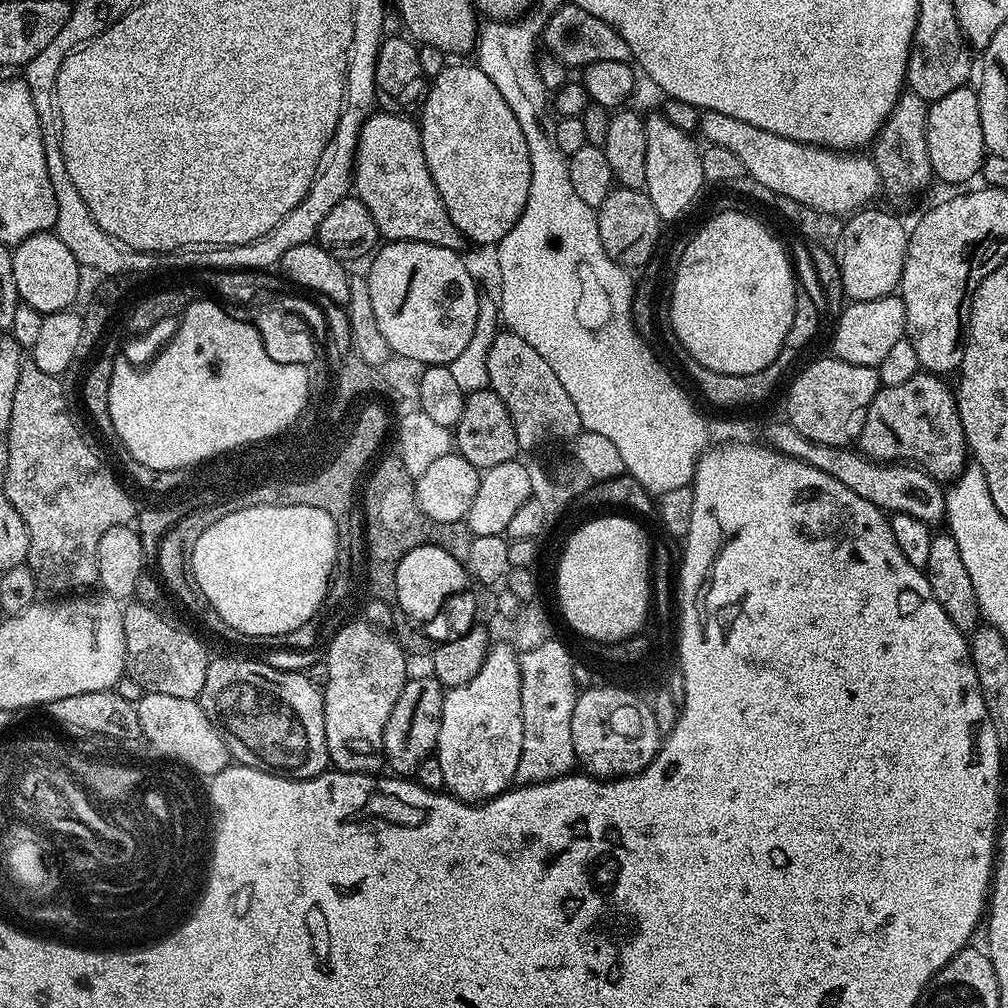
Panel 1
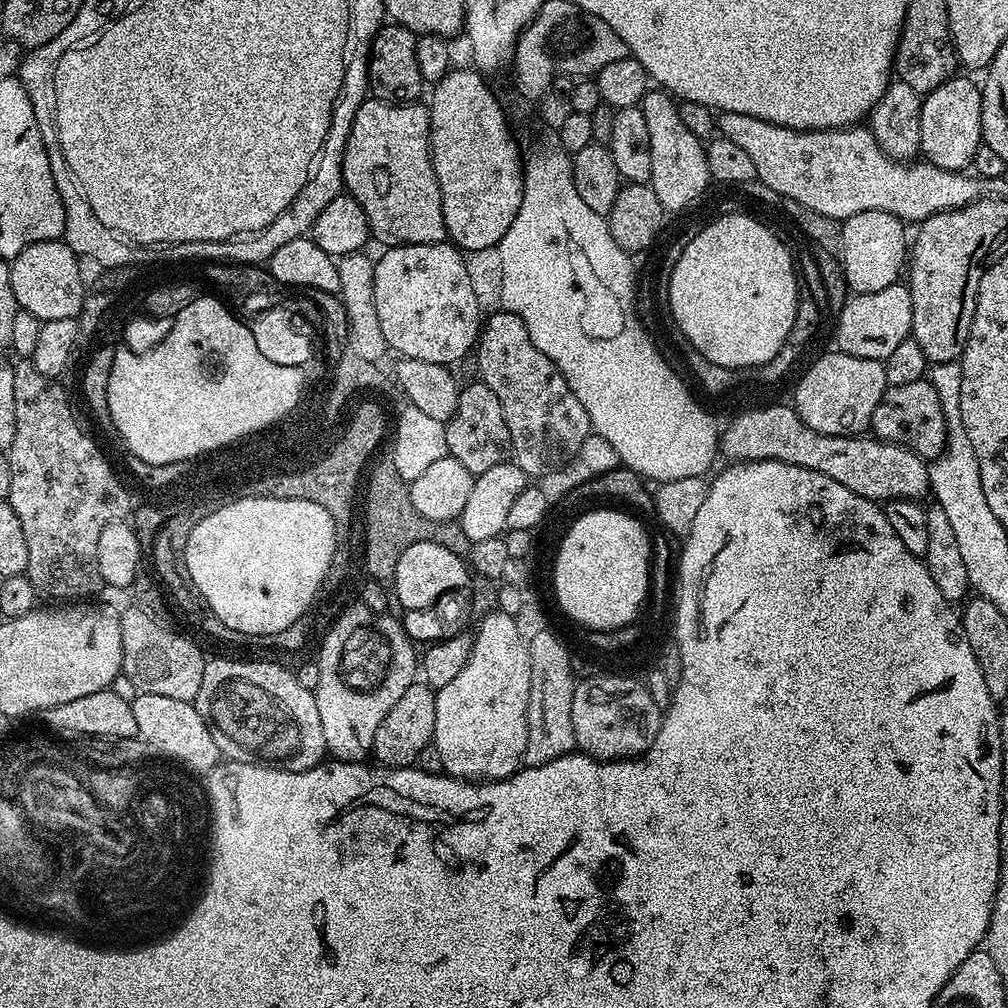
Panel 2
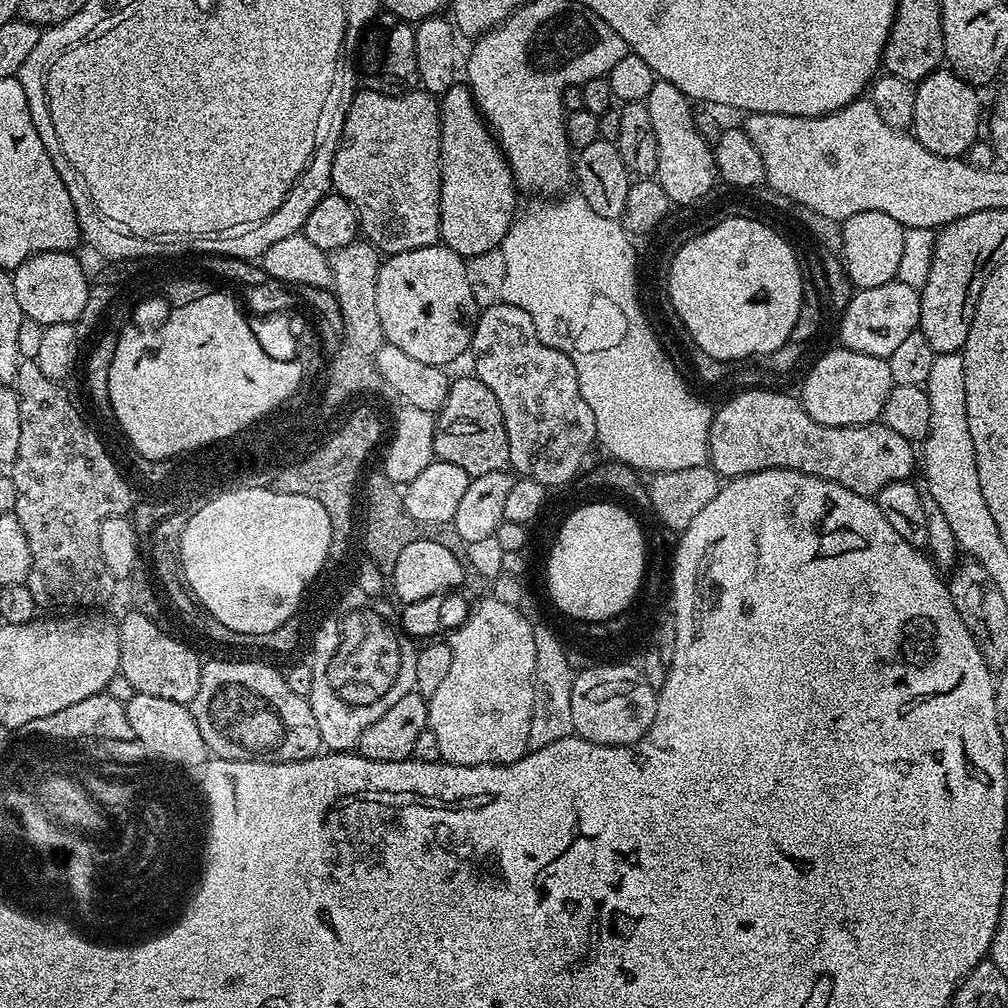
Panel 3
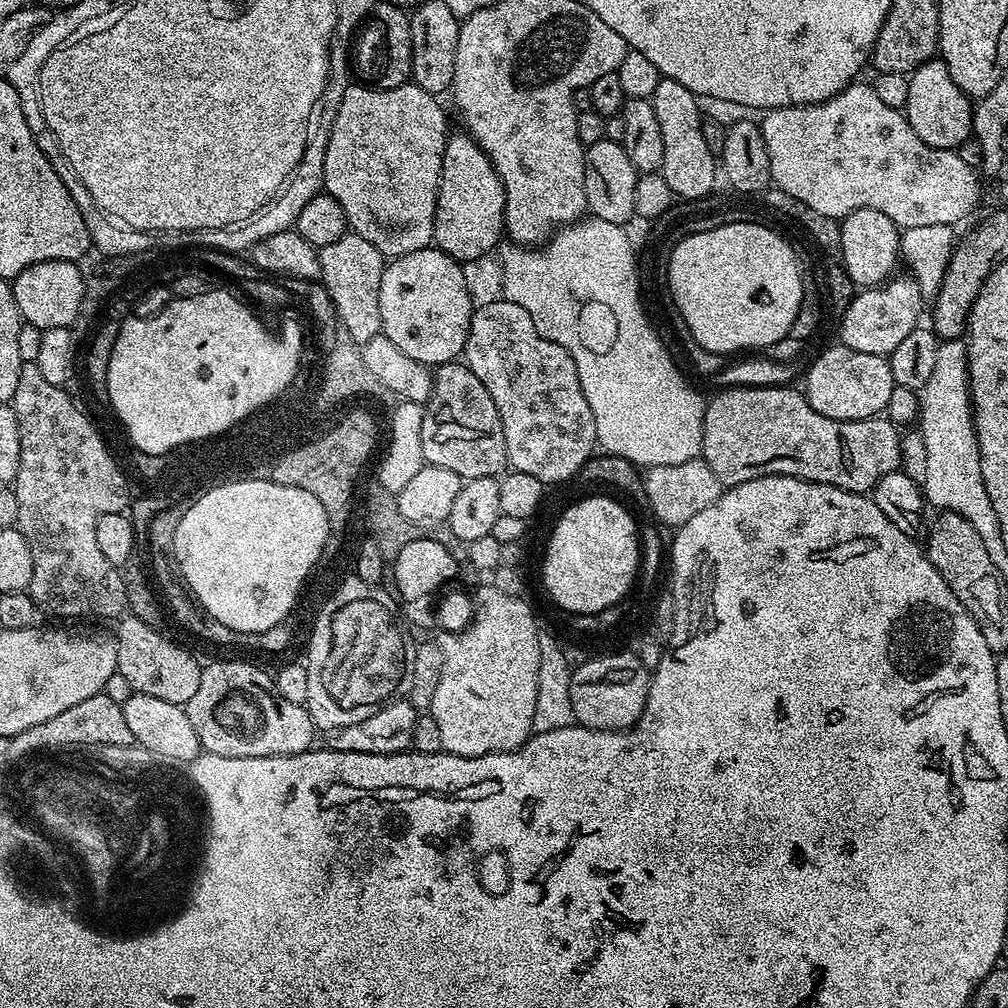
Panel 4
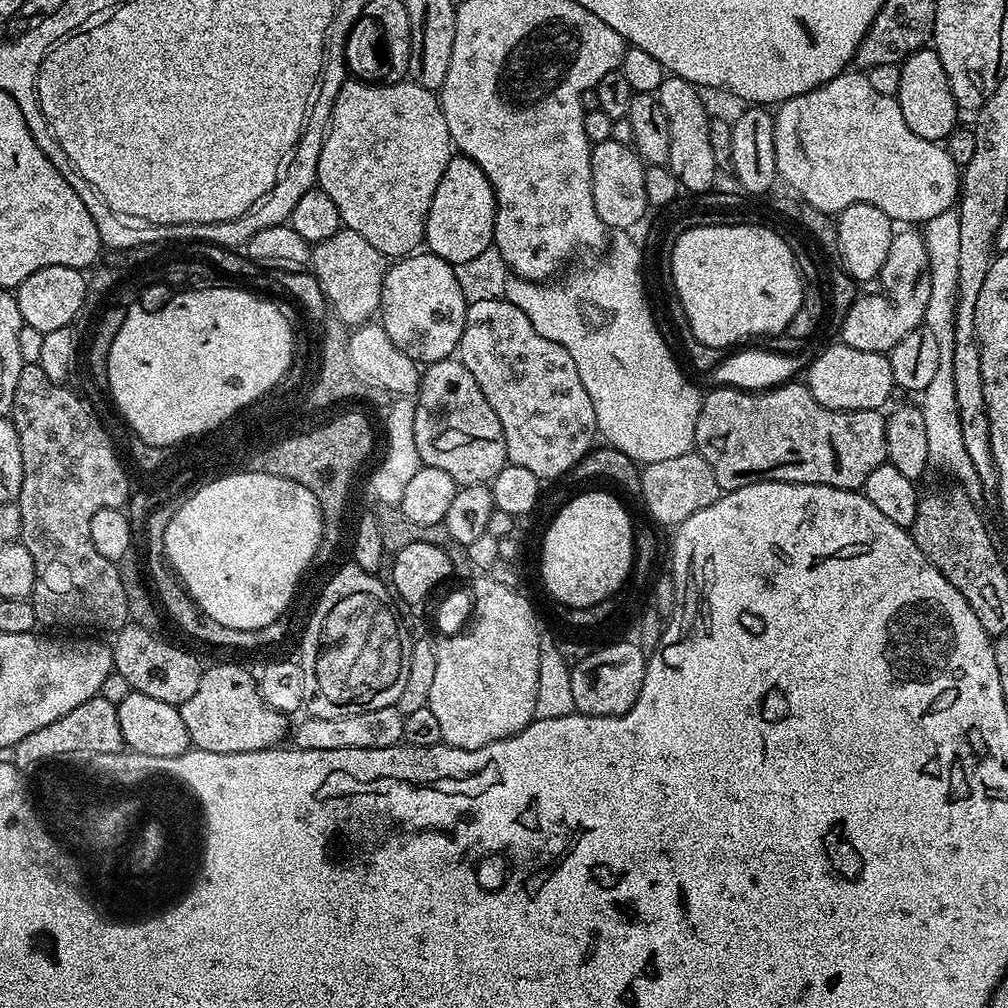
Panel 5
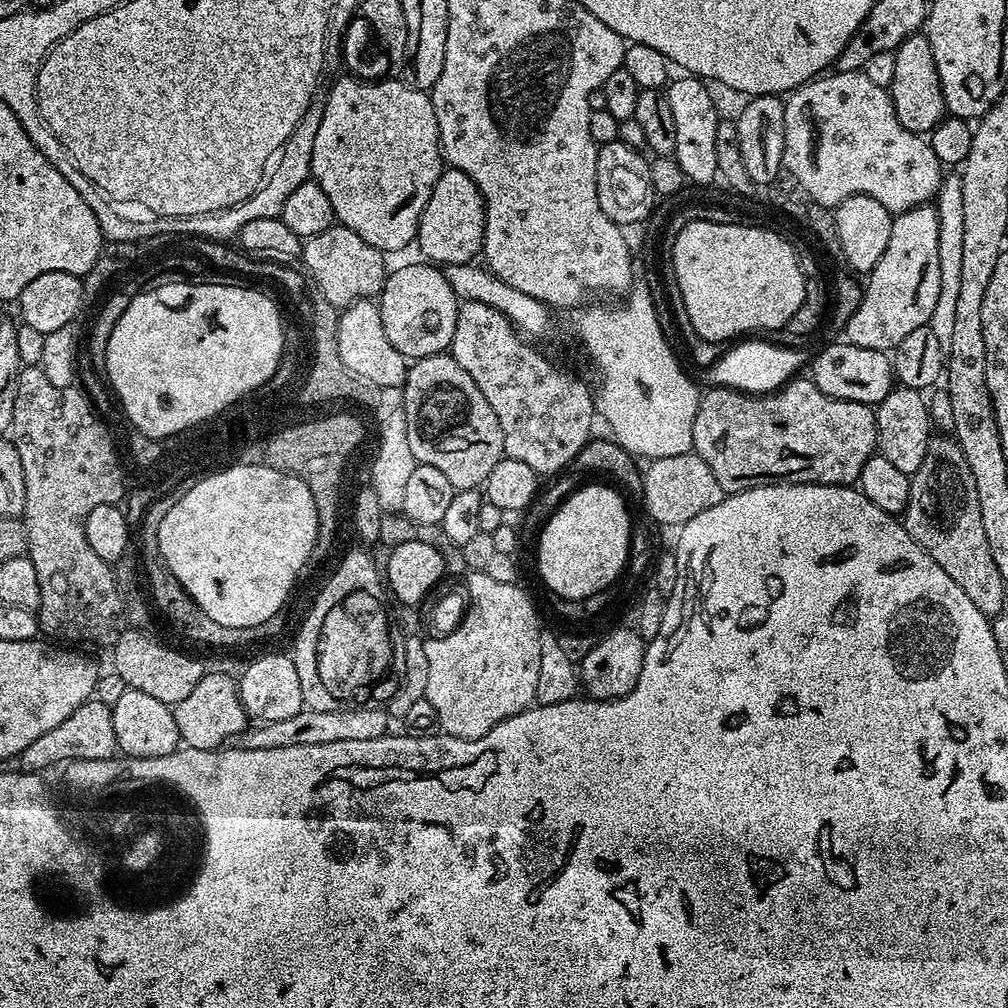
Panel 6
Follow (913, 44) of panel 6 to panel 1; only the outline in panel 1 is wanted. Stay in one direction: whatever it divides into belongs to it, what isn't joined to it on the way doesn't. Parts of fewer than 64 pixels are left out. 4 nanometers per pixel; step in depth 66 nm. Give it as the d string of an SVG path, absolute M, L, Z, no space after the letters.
M965 86L946 94L946 98L931 101L926 122L926 150L930 150L932 175L944 184L964 184L967 180L976 180L986 155L982 138L982 118L980 117L980 97L977 89Z

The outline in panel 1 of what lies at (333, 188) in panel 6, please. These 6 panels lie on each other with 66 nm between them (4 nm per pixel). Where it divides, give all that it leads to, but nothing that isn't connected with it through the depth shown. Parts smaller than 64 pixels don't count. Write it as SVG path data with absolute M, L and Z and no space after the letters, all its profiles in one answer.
M373 111L360 128L356 167L352 170L354 195L370 210L374 226L385 241L420 241L462 252L468 241L458 231L442 202L426 165L419 123L411 115Z

